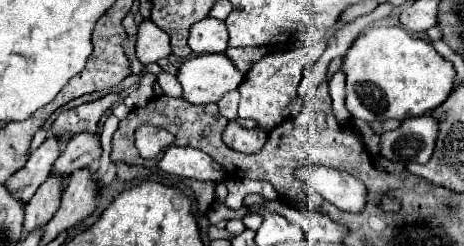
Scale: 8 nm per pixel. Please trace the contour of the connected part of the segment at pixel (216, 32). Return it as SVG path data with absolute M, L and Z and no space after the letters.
M207 17L191 27L189 47L193 53L223 53L229 45L229 33L223 21Z

